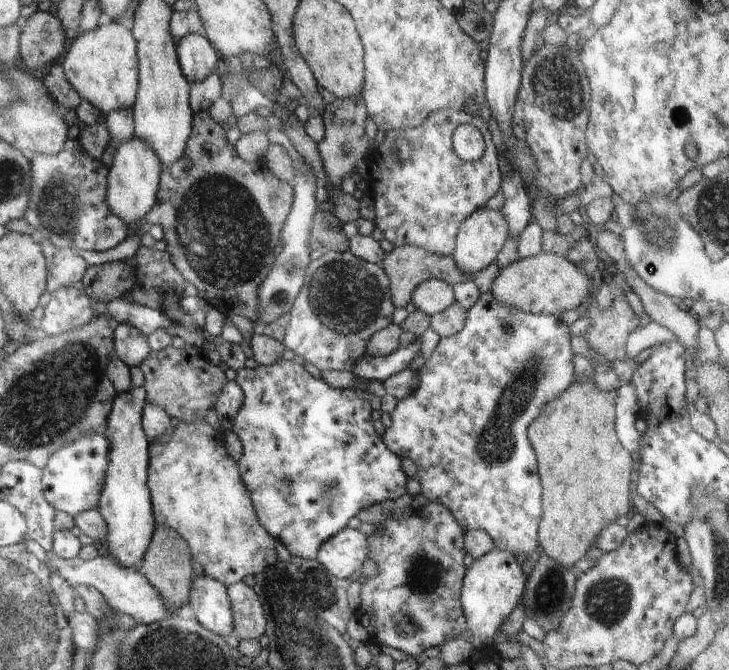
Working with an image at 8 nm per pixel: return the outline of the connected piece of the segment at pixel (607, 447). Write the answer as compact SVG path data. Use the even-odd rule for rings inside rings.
M575 376L574 382L564 390L558 398L548 402L542 408L542 414L528 426L528 438L538 462L538 476L542 482L542 508L543 514L539 522L538 540L544 552L552 560L560 562L564 567L573 568L578 560L586 556L586 552L593 545L594 540L606 526L616 523L620 516L629 515L633 511L630 492L633 489L630 474L637 465L637 458L630 458L630 454L620 446L614 428L614 412L608 408L600 408L600 394L612 394L608 390L600 390L596 384ZM568 530L576 532L566 542L558 536Z

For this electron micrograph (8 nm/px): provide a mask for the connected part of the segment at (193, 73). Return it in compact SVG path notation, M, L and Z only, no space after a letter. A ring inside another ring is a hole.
M188 33L176 45L182 74L189 83L204 80L219 64L219 54L205 35Z

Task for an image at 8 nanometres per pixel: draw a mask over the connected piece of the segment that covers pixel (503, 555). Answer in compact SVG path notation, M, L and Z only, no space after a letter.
M494 548L488 554L473 560L464 575L460 606L466 614L466 626L472 636L469 642L474 650L481 648L484 643L491 642L493 636L512 614L512 610L522 602L526 579L512 552Z

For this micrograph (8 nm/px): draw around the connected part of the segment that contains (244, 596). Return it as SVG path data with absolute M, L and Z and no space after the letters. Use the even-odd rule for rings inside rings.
M243 581L227 586L232 611L233 634L240 640L258 640L265 634L267 620L254 589Z

